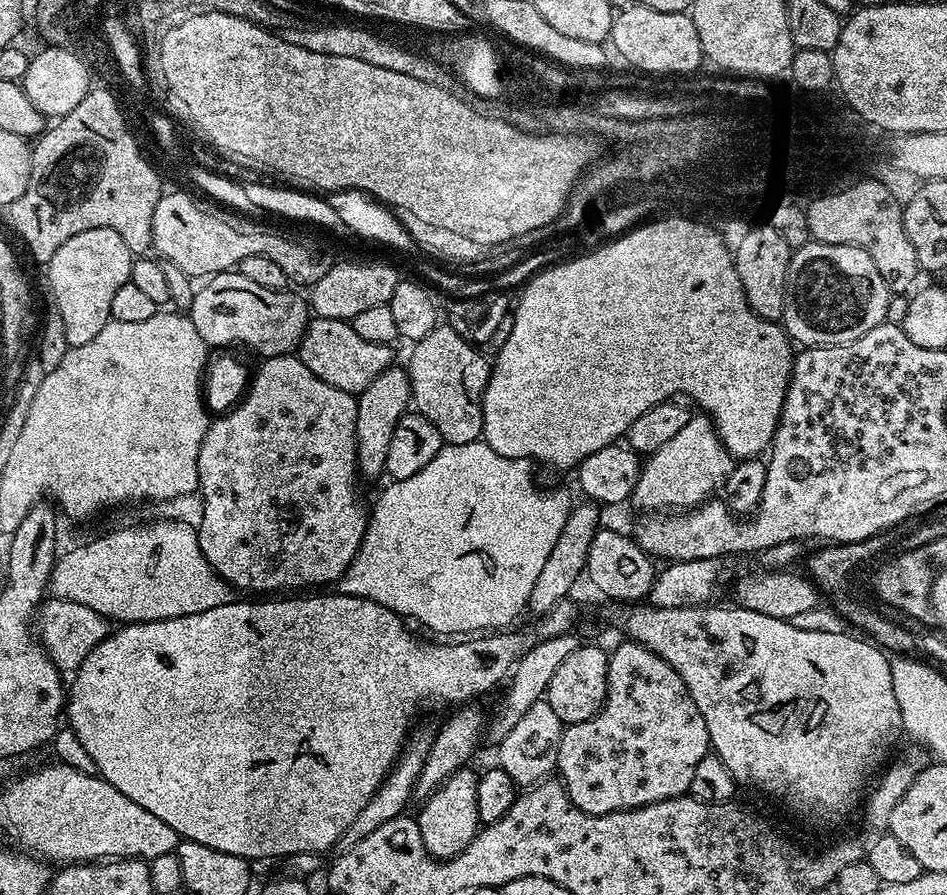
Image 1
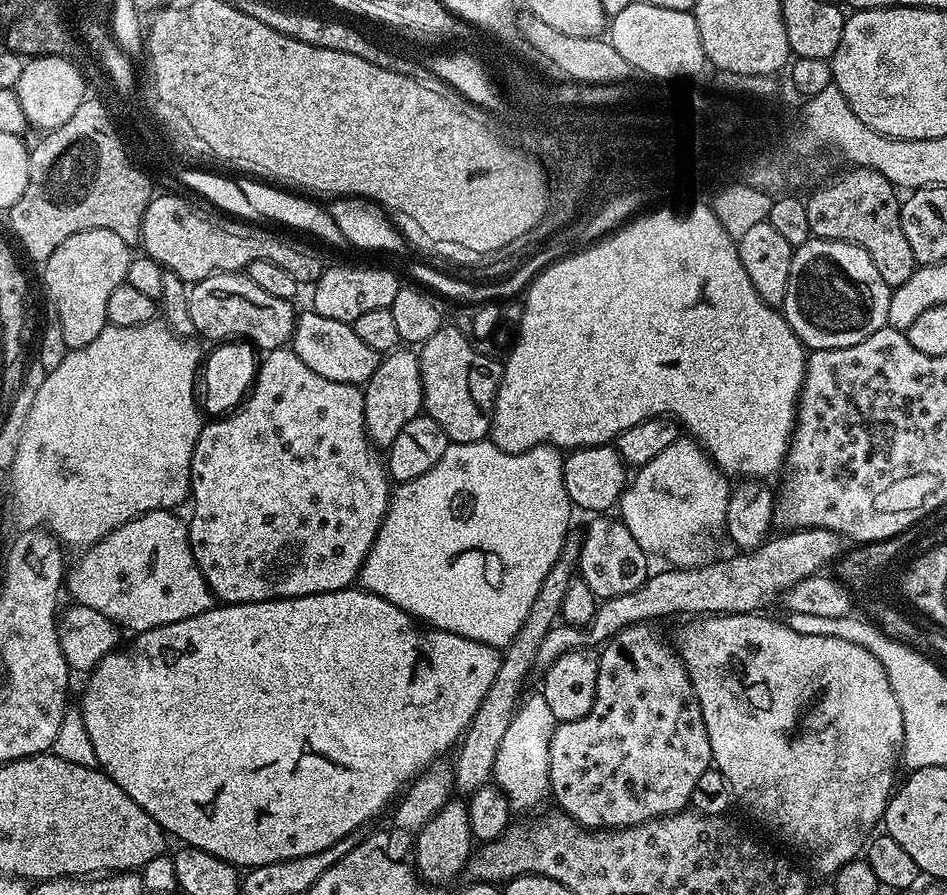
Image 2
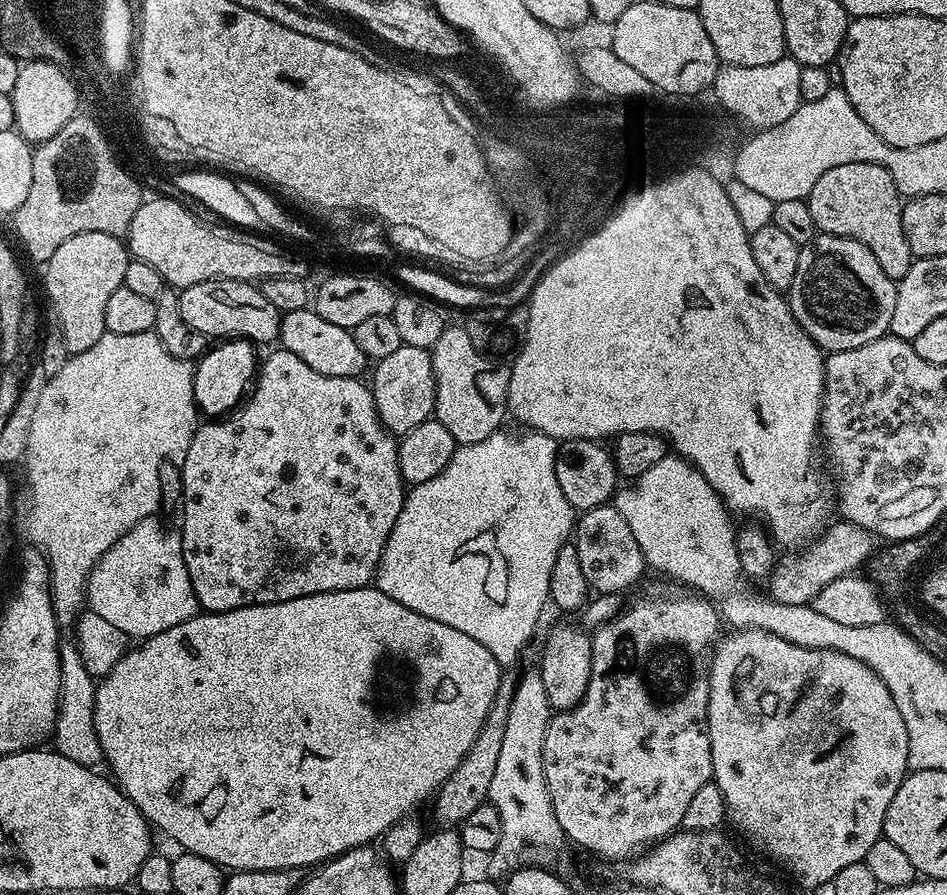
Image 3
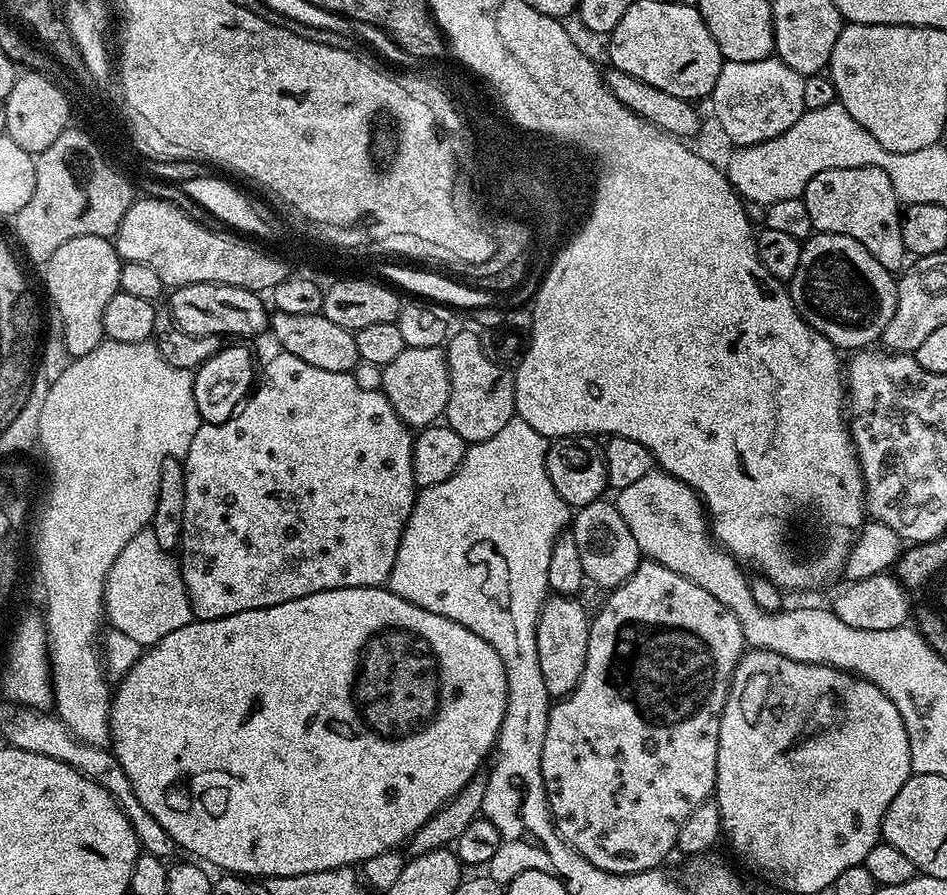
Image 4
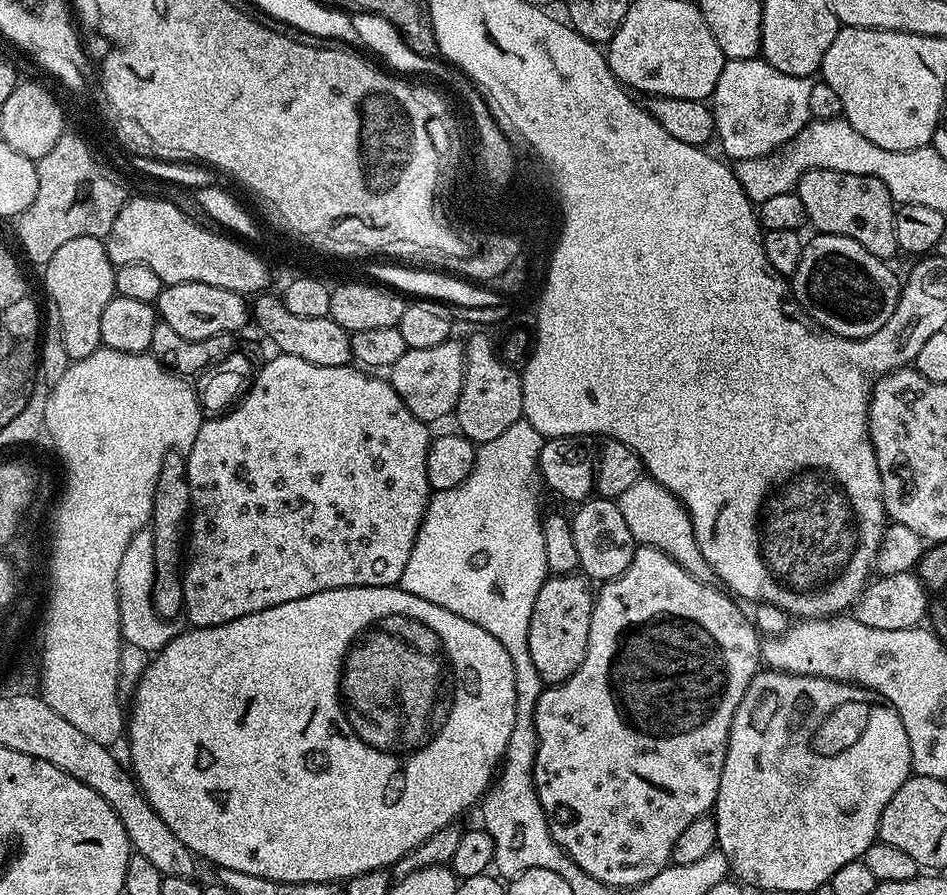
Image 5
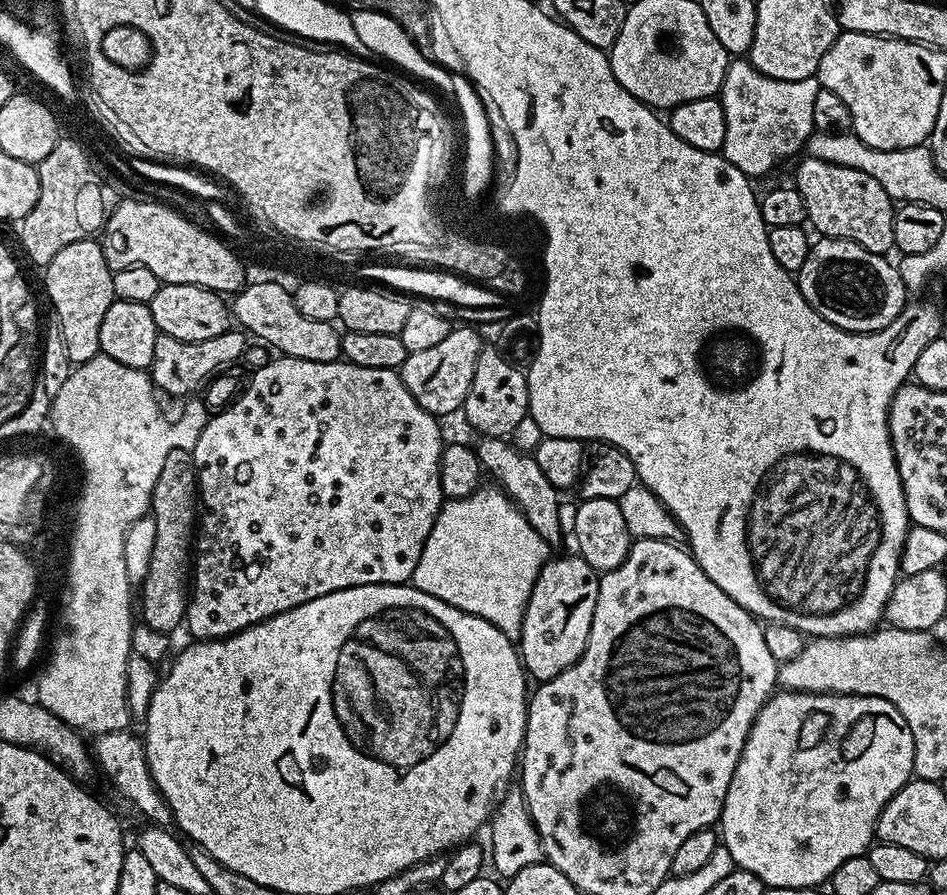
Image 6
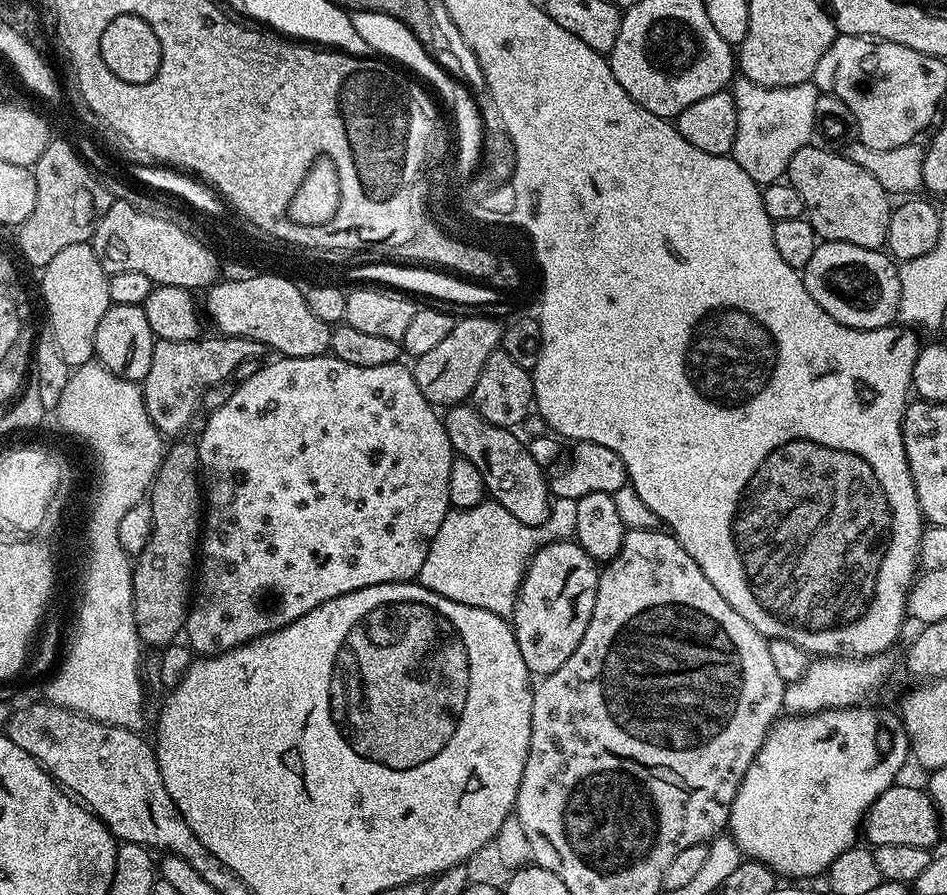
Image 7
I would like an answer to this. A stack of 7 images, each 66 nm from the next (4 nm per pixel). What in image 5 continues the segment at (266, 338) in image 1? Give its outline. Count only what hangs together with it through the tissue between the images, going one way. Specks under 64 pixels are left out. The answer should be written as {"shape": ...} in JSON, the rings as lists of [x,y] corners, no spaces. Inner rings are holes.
{"shape":[[[202,282],[169,284],[161,290],[154,305],[159,319],[170,330],[182,334],[182,338],[201,340],[214,334],[239,333],[239,328],[250,324],[250,304],[241,293],[222,290],[218,286],[206,286]]]}

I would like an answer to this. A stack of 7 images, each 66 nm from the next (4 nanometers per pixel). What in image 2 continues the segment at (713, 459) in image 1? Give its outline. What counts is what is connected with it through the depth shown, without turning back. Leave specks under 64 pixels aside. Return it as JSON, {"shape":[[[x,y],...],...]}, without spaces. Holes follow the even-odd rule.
{"shape":[[[677,438],[670,446],[666,446],[666,450],[662,450],[662,454],[658,454],[658,458],[654,458],[648,464],[643,464],[635,473],[636,477],[631,477],[630,483],[625,487],[624,492],[620,495],[618,501],[618,516],[624,521],[626,530],[630,530],[630,534],[634,538],[634,542],[638,542],[638,546],[644,551],[644,555],[649,558],[661,556],[673,569],[680,568],[695,568],[703,565],[709,559],[708,555],[708,531],[711,530],[715,524],[723,525],[726,520],[726,513],[728,511],[728,498],[730,495],[730,484],[727,484],[725,473],[721,472],[716,467],[715,463],[710,459],[705,449],[697,446],[691,439],[684,440],[684,438]]]}

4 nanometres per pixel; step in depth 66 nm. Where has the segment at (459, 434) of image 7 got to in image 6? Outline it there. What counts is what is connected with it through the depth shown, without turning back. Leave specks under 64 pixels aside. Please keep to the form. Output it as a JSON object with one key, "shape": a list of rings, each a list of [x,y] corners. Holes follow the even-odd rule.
{"shape":[[[485,436],[475,445],[476,457],[480,459],[480,467],[485,473],[488,472],[493,476],[495,483],[505,496],[509,496],[520,513],[526,518],[526,522],[530,522],[530,526],[534,526],[534,530],[538,530],[538,534],[544,540],[545,545],[553,546],[560,540],[560,496],[561,493],[553,484],[546,479],[546,474],[542,474],[542,470],[538,470],[538,462],[535,455],[529,454],[527,451],[516,447],[515,443],[509,442],[507,439],[498,436]]]}

